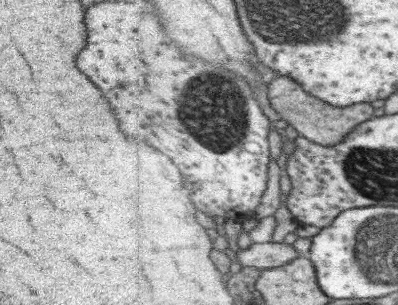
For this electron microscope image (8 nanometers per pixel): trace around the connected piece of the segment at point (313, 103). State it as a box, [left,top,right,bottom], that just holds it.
[269,77,374,145]

